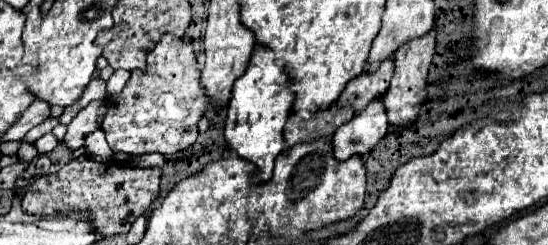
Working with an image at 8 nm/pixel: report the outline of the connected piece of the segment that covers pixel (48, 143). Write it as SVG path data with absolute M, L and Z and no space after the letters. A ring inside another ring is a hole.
M50 132L50 134L44 134L42 138L38 138L38 140L34 142L34 146L36 146L36 150L38 150L40 154L46 154L46 152L54 150L56 144L58 144L58 140L56 140L56 136L54 136L52 132Z

